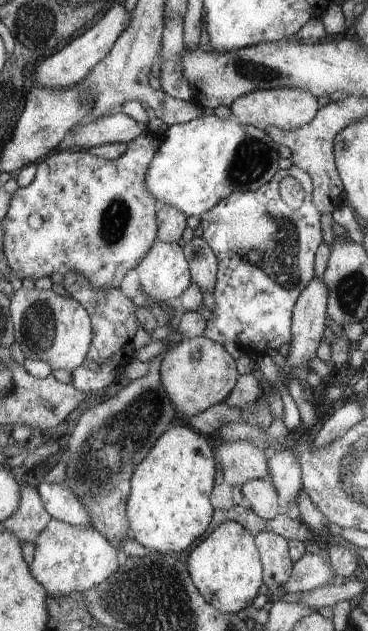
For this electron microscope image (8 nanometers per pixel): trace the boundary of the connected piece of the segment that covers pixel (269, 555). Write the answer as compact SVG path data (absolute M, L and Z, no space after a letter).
M260 532L255 541L262 559L264 583L269 589L267 596L274 603L286 593L282 587L291 579L293 562L289 557L289 541L273 532Z

